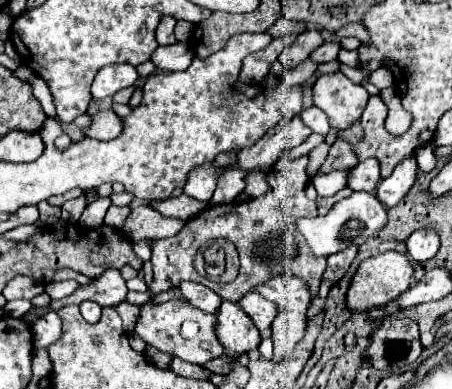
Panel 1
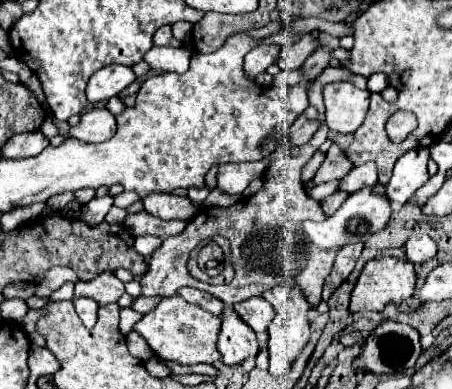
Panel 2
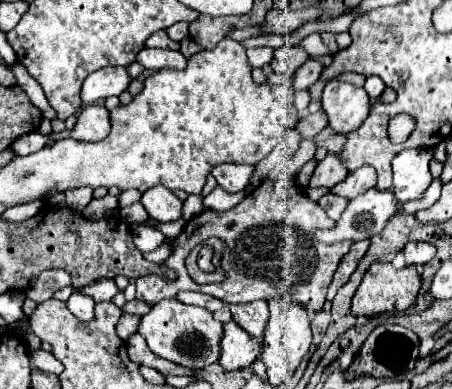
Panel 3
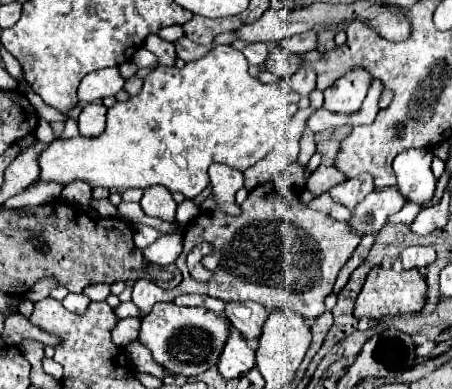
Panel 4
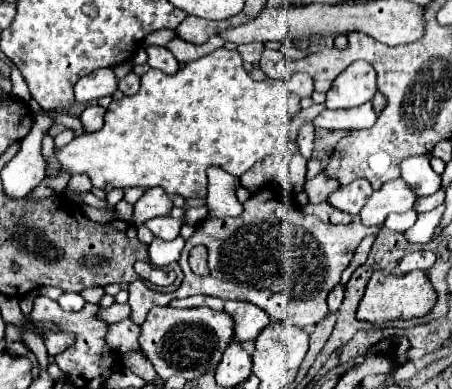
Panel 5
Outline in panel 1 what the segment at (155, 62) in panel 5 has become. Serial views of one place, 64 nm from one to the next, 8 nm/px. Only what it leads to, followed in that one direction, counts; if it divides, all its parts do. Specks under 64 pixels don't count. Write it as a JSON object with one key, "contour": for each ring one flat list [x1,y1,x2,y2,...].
{"contour":[[166,16,162,18,160,26,156,28,156,40,160,46,166,46,166,44,176,44,176,38,174,38,174,26,176,26,176,20]]}

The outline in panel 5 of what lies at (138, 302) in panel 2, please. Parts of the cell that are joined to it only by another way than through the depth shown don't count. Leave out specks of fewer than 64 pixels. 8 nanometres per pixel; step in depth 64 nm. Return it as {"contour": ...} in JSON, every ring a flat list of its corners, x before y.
{"contour":[[114,303,110,307,102,309,98,313,98,317,108,324,113,324,119,322,120,320,129,318,131,308,128,303,126,304,116,304]]}

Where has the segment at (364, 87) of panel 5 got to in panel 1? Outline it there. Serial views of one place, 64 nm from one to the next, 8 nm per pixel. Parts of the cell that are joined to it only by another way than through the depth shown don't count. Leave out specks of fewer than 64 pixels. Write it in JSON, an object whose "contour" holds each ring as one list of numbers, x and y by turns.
{"contour":[[340,72,328,74,328,80,314,84,314,104,322,108,334,130,346,130,360,120,370,94,346,80]]}

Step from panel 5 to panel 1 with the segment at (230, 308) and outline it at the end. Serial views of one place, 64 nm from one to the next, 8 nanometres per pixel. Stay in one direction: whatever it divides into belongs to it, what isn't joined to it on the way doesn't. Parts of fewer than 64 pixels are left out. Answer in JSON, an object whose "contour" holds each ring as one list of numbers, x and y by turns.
{"contour":[[248,292,238,302,238,306,250,316,250,320,256,324,258,330,266,330,276,318,276,306,266,298,262,298,258,292]]}

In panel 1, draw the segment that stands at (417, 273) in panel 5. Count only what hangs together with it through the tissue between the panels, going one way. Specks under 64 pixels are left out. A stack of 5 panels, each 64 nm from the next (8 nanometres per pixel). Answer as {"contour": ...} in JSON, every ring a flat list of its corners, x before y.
{"contour":[[390,250,384,254,372,256,358,266,358,270,352,278,352,284,348,290,348,308,352,312,368,312,376,306,384,306,384,304,396,300,396,296,404,294,412,284,412,278,414,278,414,270,412,270,410,260,404,254]]}

